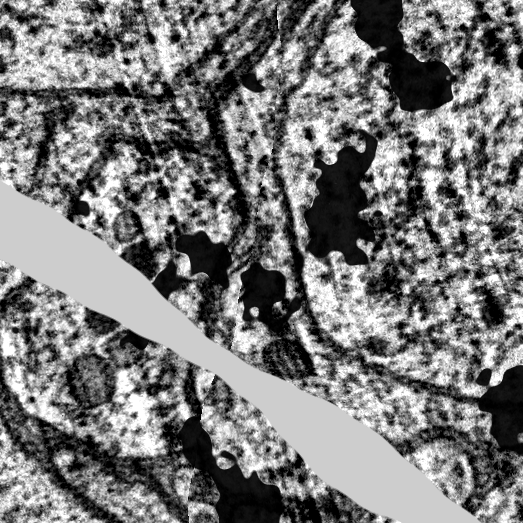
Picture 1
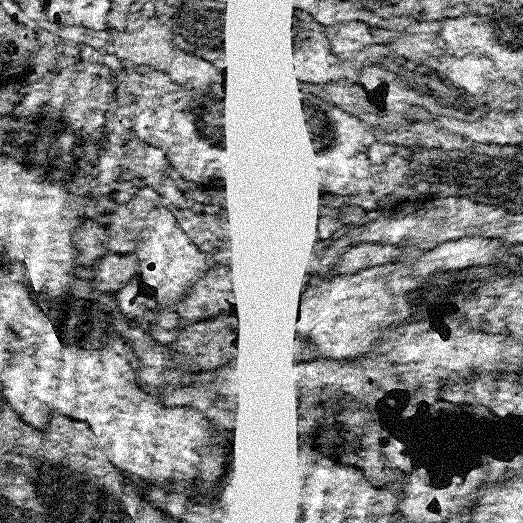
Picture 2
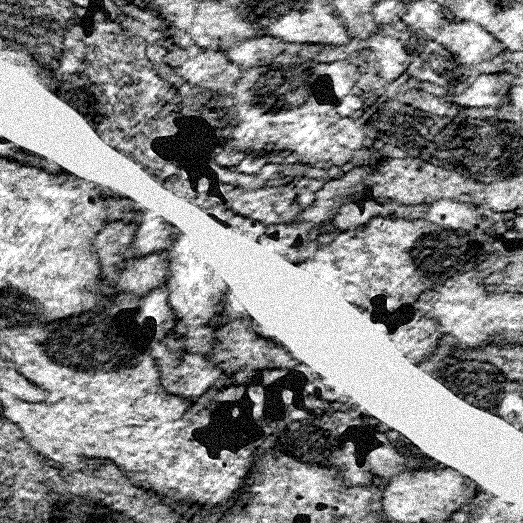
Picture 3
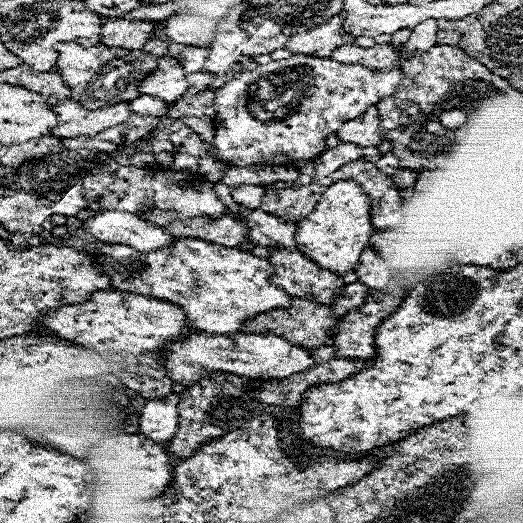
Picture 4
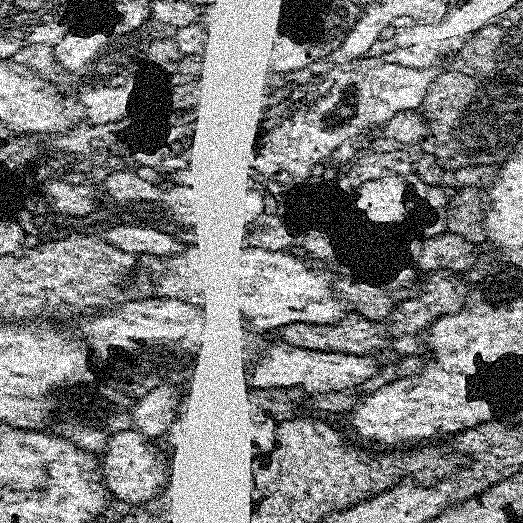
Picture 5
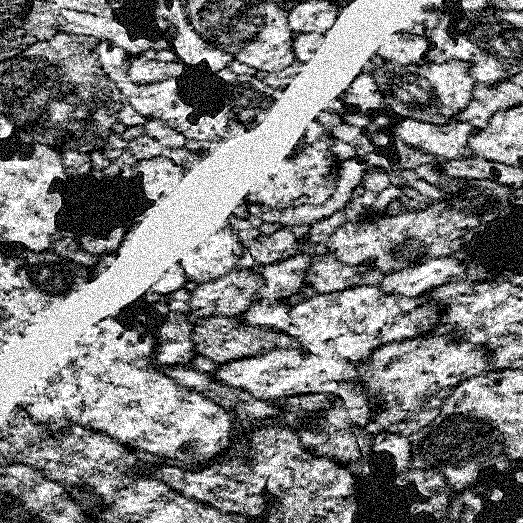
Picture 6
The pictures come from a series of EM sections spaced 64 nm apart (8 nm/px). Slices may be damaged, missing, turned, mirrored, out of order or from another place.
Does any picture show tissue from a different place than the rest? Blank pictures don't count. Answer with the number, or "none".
1

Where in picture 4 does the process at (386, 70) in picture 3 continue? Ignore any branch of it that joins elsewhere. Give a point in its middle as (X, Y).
(167, 83)

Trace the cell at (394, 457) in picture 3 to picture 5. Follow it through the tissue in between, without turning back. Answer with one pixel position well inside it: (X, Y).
(155, 414)

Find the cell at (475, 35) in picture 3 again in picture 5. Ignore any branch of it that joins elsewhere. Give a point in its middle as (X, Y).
(99, 56)

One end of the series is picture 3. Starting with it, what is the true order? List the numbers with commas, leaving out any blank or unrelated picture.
3, 2, 4, 6, 5

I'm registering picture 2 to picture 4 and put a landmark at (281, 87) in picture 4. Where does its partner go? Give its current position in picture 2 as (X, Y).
(216, 111)

